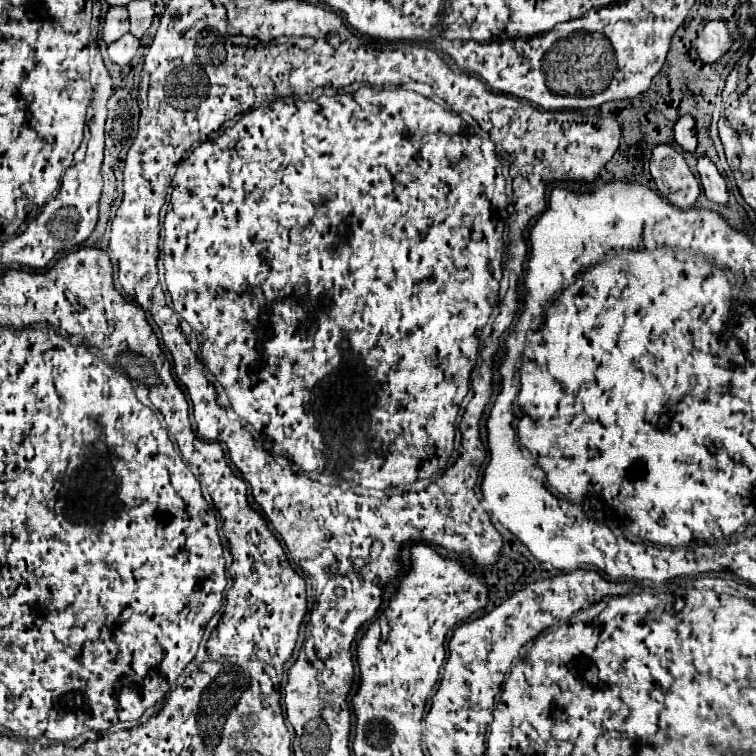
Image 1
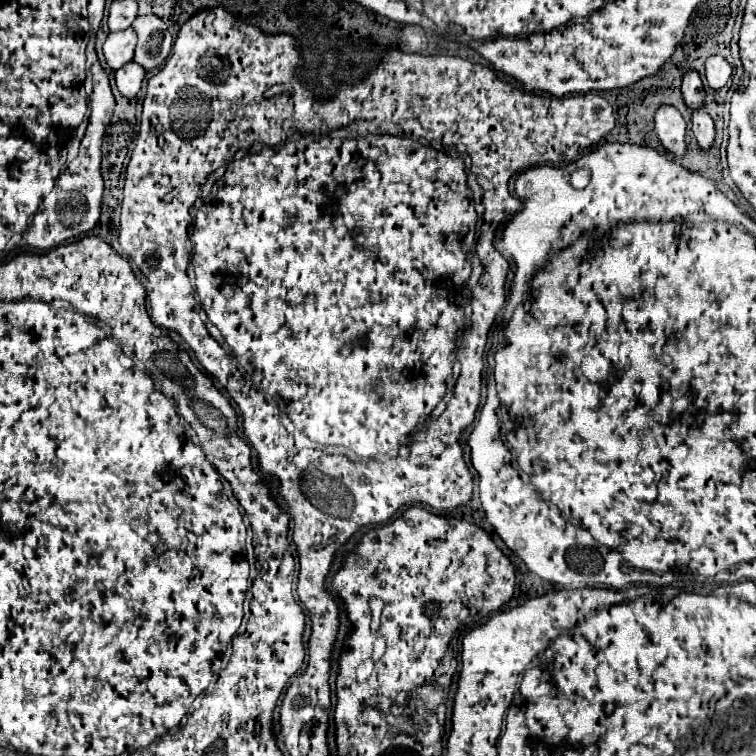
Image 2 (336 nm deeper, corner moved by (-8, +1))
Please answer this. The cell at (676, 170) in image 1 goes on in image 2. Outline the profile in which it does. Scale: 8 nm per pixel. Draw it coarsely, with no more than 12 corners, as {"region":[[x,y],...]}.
{"region":[[673,106],[655,114],[661,146],[687,154],[685,120]]}

